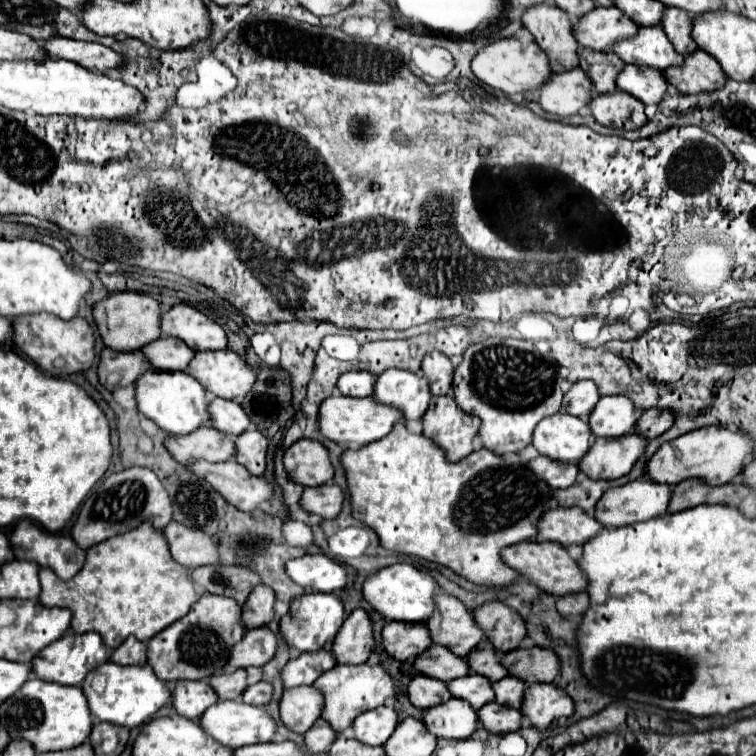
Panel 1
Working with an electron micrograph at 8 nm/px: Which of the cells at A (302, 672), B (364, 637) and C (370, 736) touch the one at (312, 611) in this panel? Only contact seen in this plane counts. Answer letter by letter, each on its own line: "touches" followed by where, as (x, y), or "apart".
A: touches (313, 650)
B: touches (338, 631)
C: apart

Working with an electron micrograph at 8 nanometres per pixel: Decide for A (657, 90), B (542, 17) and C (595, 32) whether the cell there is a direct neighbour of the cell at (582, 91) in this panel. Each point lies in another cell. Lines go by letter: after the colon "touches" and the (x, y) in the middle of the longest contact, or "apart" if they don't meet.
A: apart
B: touches (566, 69)
C: apart

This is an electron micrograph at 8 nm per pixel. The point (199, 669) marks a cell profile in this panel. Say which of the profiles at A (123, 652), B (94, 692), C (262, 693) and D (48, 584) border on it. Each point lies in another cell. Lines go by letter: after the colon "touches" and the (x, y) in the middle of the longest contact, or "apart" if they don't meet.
A: touches (147, 652)
B: touches (156, 675)
C: apart
D: touches (175, 621)

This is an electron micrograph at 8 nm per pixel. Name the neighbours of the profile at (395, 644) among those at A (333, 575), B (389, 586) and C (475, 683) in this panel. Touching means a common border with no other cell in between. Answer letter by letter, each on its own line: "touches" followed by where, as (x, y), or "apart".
A: apart
B: touches (406, 621)
C: apart

